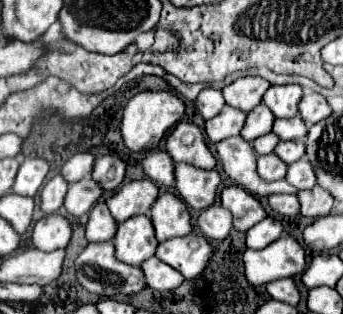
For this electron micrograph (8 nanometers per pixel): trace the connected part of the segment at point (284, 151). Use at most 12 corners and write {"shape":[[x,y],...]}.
{"shape":[[282,140],[274,154],[292,164],[306,154],[304,140]]}

